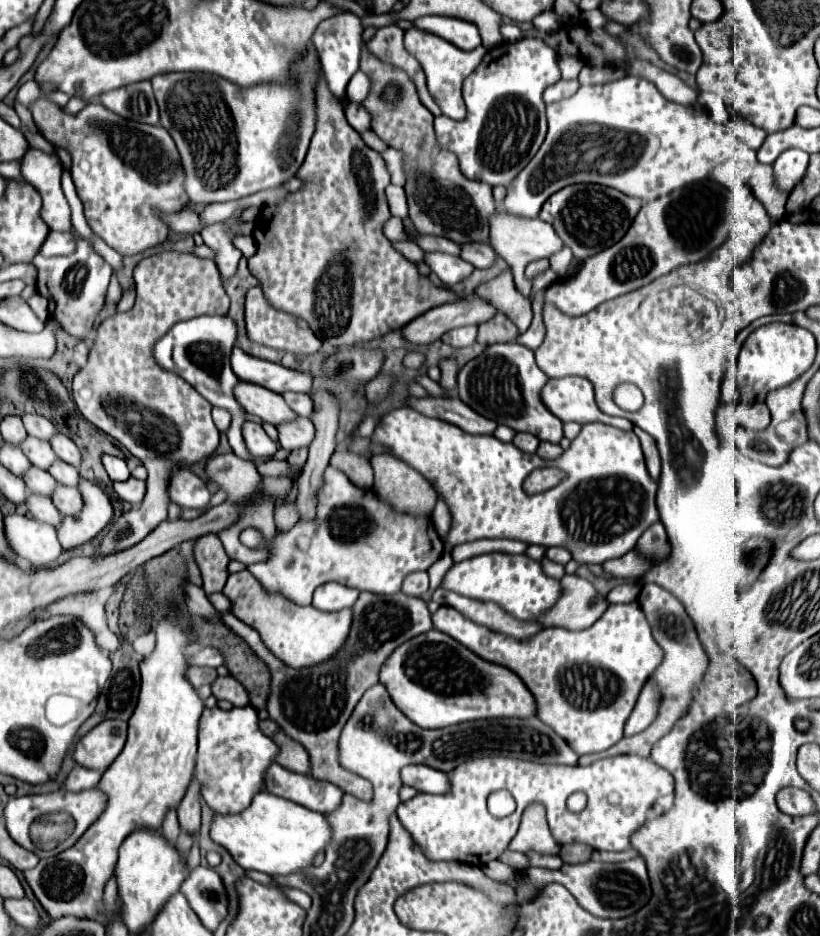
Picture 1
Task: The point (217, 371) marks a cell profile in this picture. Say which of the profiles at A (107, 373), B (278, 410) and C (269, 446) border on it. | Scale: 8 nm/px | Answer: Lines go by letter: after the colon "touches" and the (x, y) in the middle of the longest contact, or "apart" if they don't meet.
A: touches (172, 370)
B: touches (235, 397)
C: touches (245, 442)

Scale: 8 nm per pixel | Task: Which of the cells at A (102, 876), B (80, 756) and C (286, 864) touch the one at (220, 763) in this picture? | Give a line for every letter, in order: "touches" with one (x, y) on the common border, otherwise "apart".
A: touches (197, 742)
B: apart
C: touches (240, 810)

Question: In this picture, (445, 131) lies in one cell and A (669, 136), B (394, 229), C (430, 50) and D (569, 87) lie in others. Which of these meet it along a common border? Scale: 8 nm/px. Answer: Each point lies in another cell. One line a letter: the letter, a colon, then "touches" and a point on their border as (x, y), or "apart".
A: touches (537, 149)
B: apart
C: touches (461, 93)
D: touches (546, 88)

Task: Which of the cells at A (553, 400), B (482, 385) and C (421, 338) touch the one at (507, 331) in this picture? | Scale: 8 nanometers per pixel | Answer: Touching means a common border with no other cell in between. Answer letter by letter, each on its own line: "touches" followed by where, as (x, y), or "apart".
A: apart
B: touches (501, 342)
C: touches (487, 319)

